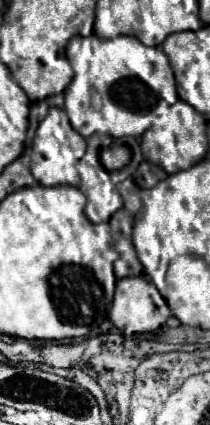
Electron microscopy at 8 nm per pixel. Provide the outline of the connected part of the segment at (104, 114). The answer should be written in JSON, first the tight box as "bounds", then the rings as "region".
{"bounds":[65,37,177,137],"region":[[[73,37],[67,45],[67,57],[75,69],[75,77],[65,89],[65,111],[73,129],[83,137],[93,133],[139,137],[151,127],[151,121],[169,107],[169,101],[163,97],[165,91],[173,89],[173,103],[177,101],[175,77],[167,55],[161,47],[143,45],[137,37]]]}

